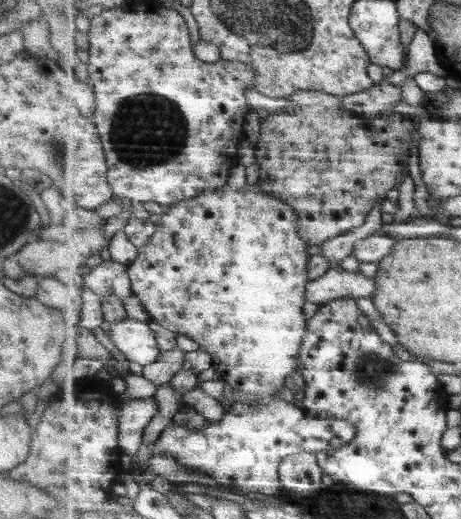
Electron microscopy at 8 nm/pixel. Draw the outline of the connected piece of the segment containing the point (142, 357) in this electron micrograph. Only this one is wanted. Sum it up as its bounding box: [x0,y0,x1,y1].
[109,316,160,366]

